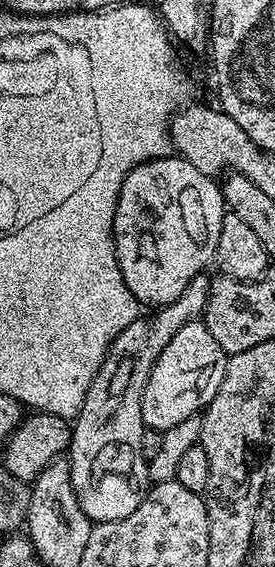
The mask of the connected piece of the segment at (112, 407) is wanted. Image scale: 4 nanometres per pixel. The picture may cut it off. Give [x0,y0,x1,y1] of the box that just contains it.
[66,274,210,524]

